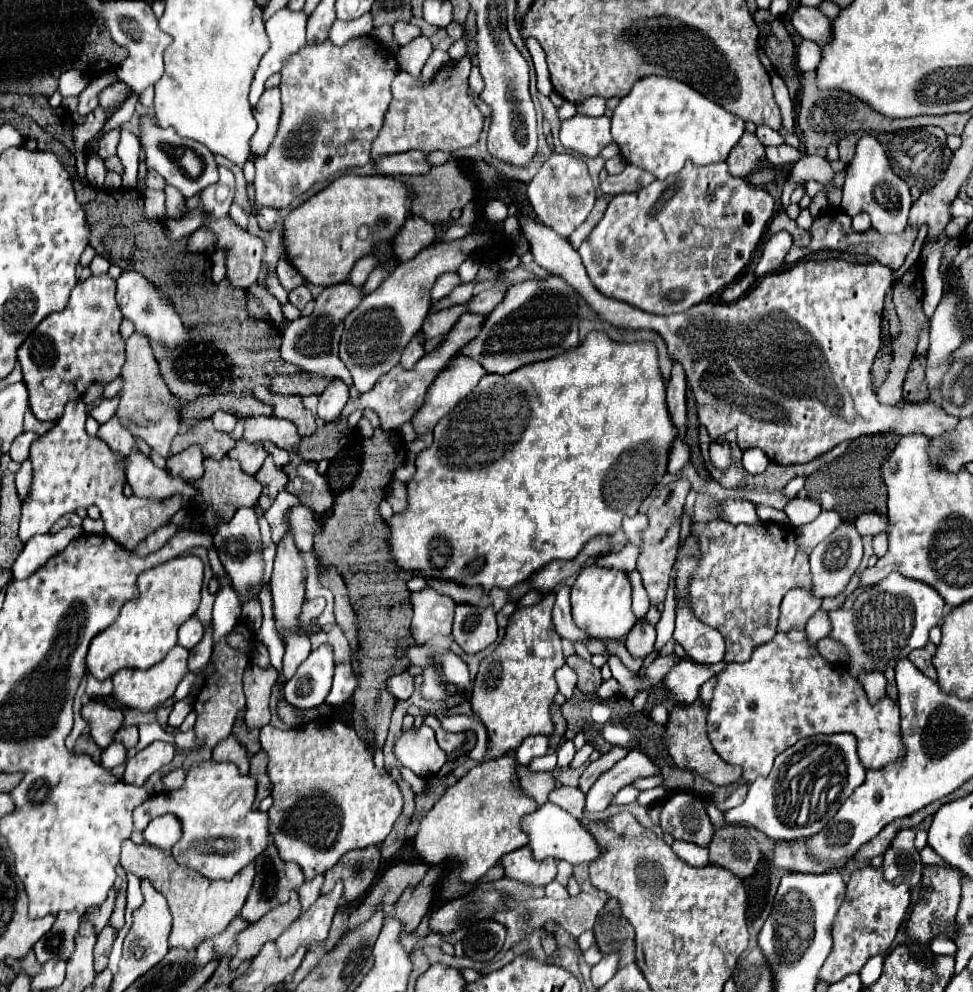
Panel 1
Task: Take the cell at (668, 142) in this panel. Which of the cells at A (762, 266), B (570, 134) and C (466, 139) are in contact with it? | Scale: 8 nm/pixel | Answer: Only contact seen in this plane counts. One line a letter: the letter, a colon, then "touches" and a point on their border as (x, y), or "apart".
A: apart
B: touches (611, 131)
C: apart

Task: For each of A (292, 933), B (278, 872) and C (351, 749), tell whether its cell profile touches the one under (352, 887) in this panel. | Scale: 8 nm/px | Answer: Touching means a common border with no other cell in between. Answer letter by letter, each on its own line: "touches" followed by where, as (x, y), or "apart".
A: touches (334, 886)
B: apart
C: touches (348, 852)

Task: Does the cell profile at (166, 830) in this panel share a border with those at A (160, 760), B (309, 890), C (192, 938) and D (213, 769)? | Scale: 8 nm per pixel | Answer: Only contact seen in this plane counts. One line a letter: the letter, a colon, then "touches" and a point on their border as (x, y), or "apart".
A: apart
B: apart
C: touches (159, 847)
D: touches (180, 827)

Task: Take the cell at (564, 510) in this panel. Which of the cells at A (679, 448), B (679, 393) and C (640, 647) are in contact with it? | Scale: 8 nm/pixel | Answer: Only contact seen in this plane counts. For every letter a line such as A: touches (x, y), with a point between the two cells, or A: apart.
A: touches (668, 450)
B: touches (669, 413)
C: apart

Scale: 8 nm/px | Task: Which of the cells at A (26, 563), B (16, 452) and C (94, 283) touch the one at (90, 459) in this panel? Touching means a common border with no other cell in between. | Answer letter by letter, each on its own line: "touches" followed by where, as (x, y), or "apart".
A: touches (37, 535)
B: touches (30, 446)
C: touches (64, 408)

